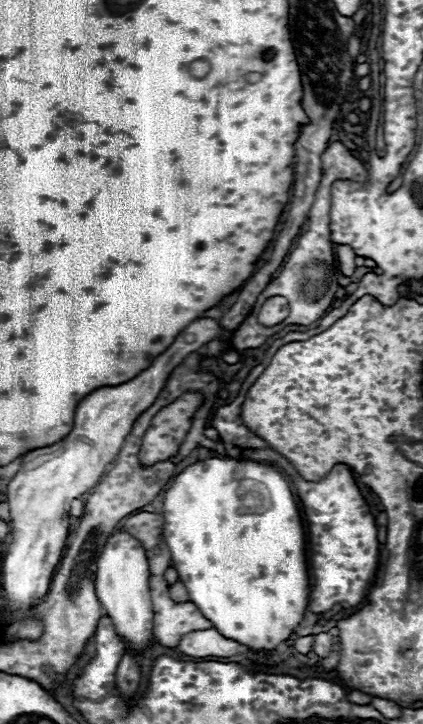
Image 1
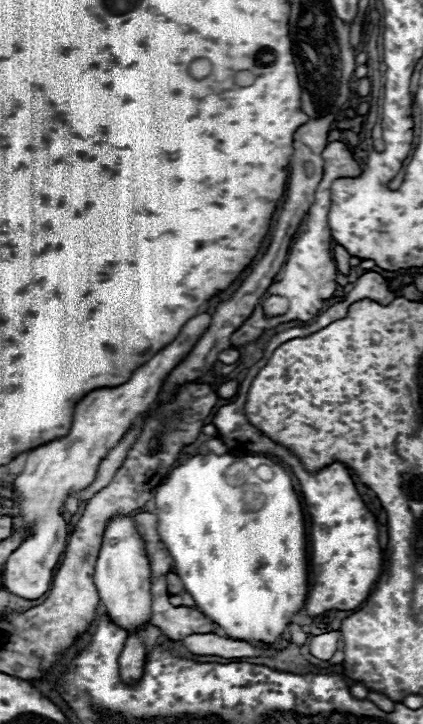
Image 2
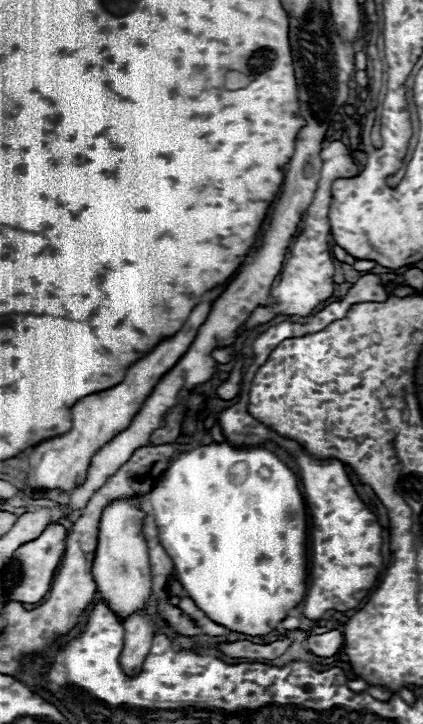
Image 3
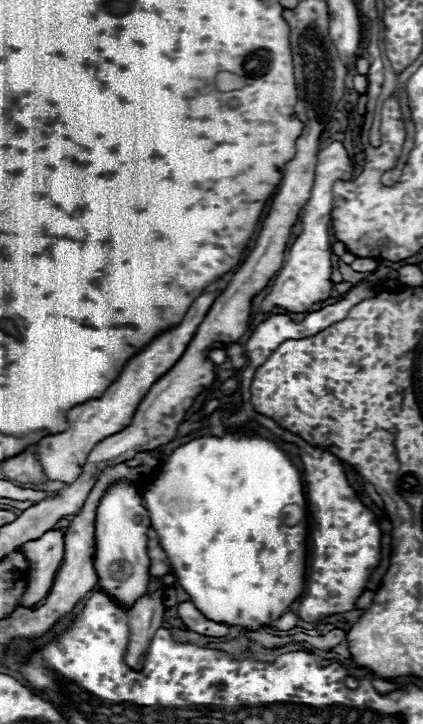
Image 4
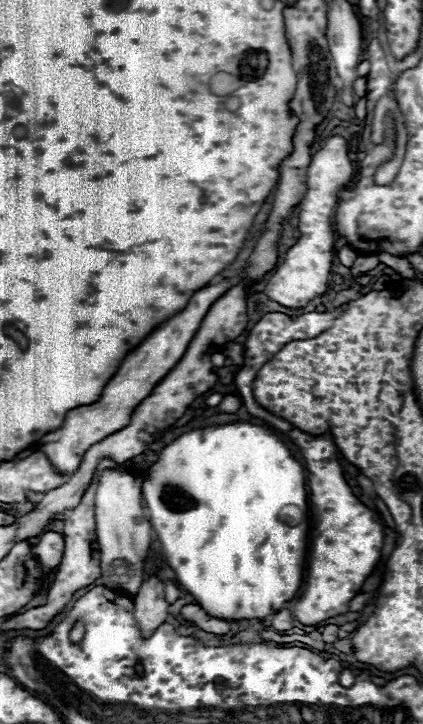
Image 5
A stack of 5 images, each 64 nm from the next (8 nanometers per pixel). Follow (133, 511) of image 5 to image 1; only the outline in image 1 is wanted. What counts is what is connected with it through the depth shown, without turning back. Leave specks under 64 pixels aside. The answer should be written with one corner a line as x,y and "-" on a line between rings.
118,528
108,536
108,542
98,558
96,564
96,596
106,612
110,616
116,632
124,638
126,646
132,646
136,650
144,650
146,644
152,640
152,602
150,602
150,568
148,558
144,554
144,548
132,534

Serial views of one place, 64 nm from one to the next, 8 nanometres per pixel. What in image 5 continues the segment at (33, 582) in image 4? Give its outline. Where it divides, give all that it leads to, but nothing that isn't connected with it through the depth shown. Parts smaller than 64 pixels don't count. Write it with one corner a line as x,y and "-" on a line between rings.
42,534
40,542
32,546
32,552
34,552
36,560
42,564
44,572
50,572
62,560
64,536
62,534

